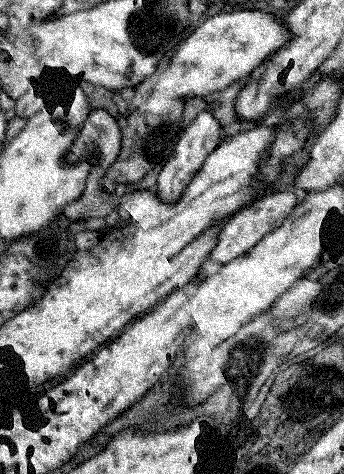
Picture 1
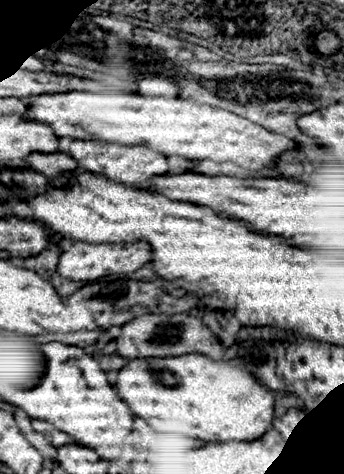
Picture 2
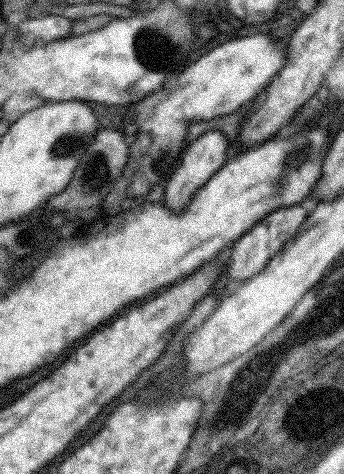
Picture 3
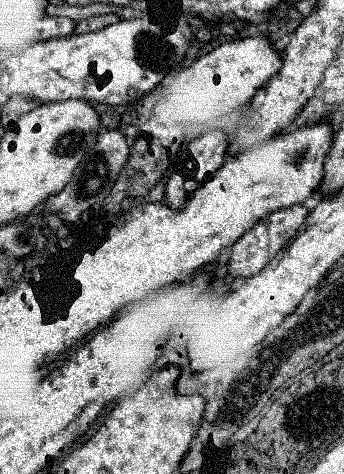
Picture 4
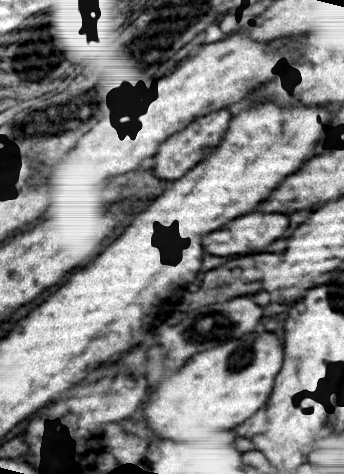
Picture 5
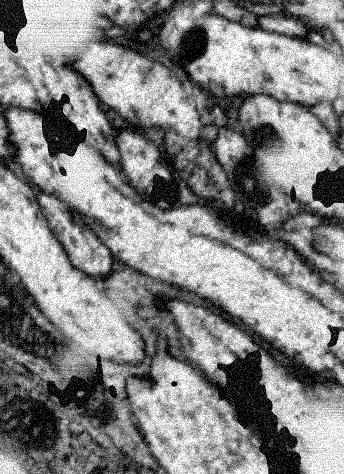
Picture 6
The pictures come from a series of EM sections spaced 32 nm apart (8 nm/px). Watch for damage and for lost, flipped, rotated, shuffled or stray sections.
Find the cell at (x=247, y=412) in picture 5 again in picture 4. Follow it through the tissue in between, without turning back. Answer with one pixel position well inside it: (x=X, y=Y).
(x=37, y=157)

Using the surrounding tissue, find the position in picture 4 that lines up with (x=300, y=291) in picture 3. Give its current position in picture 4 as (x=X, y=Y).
(x=300, y=291)

